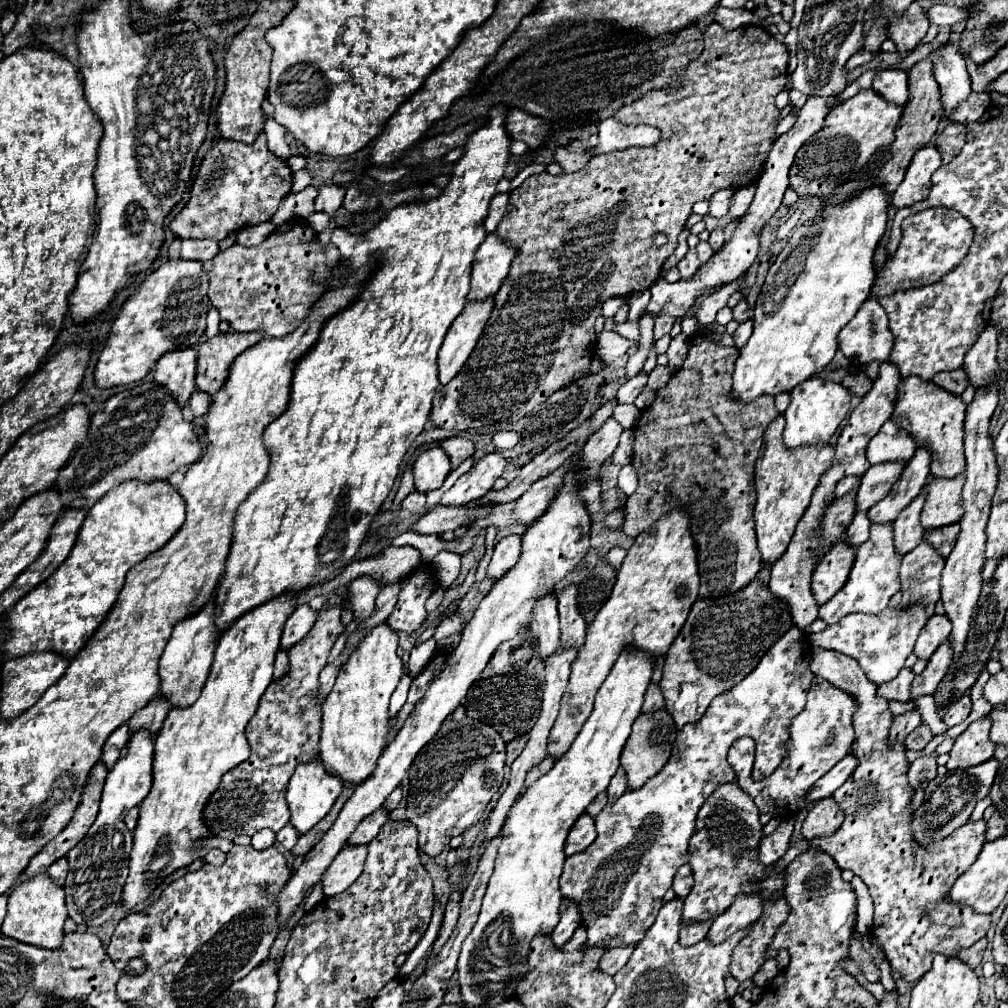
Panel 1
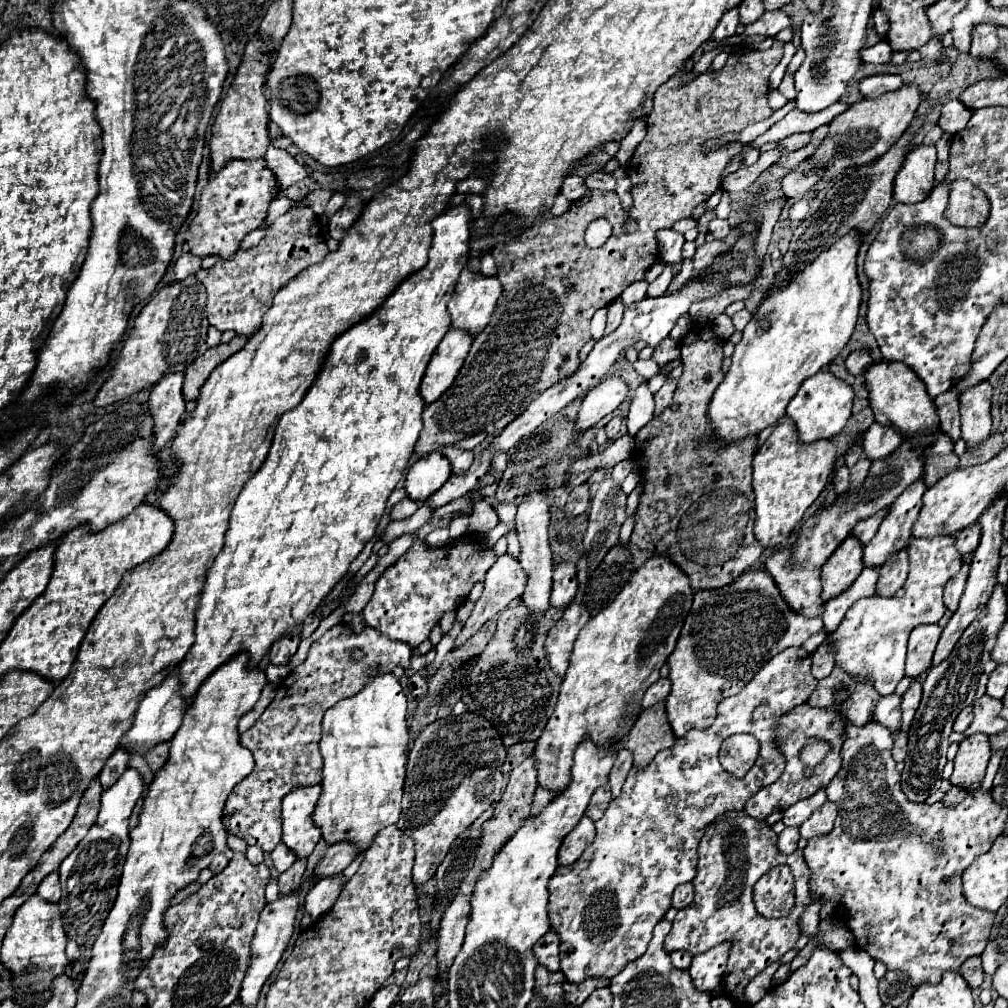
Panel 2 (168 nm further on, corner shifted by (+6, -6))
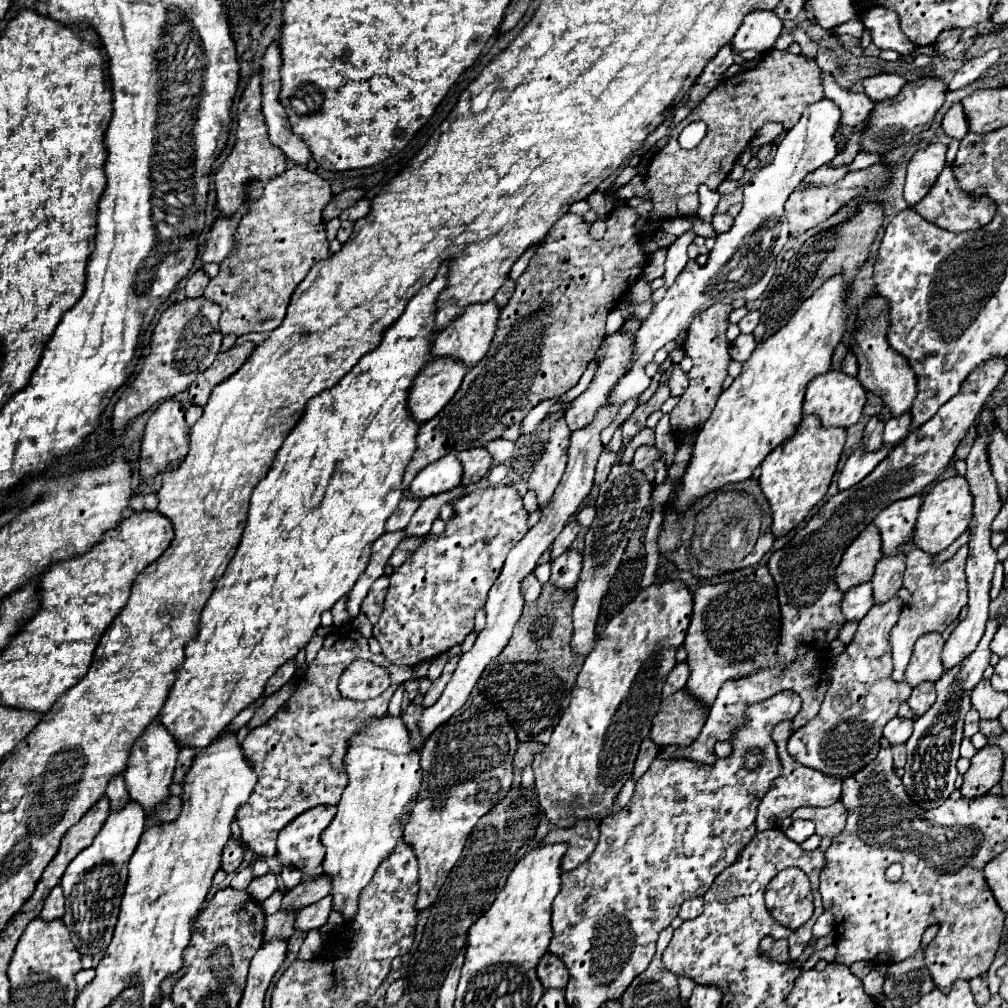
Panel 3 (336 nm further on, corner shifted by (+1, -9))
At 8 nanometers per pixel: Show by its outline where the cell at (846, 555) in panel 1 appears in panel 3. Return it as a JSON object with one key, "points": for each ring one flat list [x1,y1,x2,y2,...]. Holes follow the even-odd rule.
{"points":[[868,525,854,543,846,549,838,569,836,583,840,591,848,591,854,585,870,581,876,563,882,559,882,541,876,525]]}

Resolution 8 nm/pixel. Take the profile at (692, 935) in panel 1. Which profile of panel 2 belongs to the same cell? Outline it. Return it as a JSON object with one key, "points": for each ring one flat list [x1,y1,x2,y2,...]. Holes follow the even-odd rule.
{"points":[[675,950,675,952,671,952,671,962,673,962,673,966,675,968,689,968,689,964,691,964,691,954,689,952,685,952,685,950]]}

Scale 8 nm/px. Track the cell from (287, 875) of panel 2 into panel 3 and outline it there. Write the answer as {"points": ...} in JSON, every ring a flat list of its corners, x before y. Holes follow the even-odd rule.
{"points":[[278,911,272,917,266,917,266,929,264,929,266,941,272,941,272,939,288,941,294,933,294,917,296,915,284,913,284,911]]}

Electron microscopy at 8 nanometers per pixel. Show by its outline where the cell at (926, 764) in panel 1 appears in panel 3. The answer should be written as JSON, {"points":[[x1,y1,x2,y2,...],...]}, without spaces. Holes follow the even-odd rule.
{"points":[[990,619,986,625,986,633,982,637,982,641,978,643,976,651,966,657,966,661,962,661,962,665,958,665,956,669,950,669,942,675,940,681,936,681,936,703,914,721,914,733,906,743,906,767,904,767,904,777,902,783,906,787,906,793,910,795,910,799,920,805,922,809,936,809,940,807,950,793,954,791,954,781,958,777,956,771,956,761,960,759,960,741,962,741,962,729,964,729,964,717,968,713,968,709,972,707,970,703,970,693,972,689,978,685,978,681,982,679,984,669,988,667,990,661,990,641,994,637,998,629,998,621]]}

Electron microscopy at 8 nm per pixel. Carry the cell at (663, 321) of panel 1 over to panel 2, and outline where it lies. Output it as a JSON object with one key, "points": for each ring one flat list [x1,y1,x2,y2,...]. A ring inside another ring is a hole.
{"points":[[667,336,665,340,661,340,655,346,653,358,659,362,659,366,663,366,663,364,667,364,667,362,671,362,675,358,679,358,679,344,671,336]]}

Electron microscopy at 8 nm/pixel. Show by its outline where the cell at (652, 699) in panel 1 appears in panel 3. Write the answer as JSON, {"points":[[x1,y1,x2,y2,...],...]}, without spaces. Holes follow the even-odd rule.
{"points":[[684,661,684,663,678,663,678,665,672,669,672,673,668,675,666,683,664,683,664,689,662,689,662,697,668,697,668,695,672,695,672,693,680,691,680,689,686,685,688,677,690,677,690,669,688,669,688,663,686,663,686,661]]}

